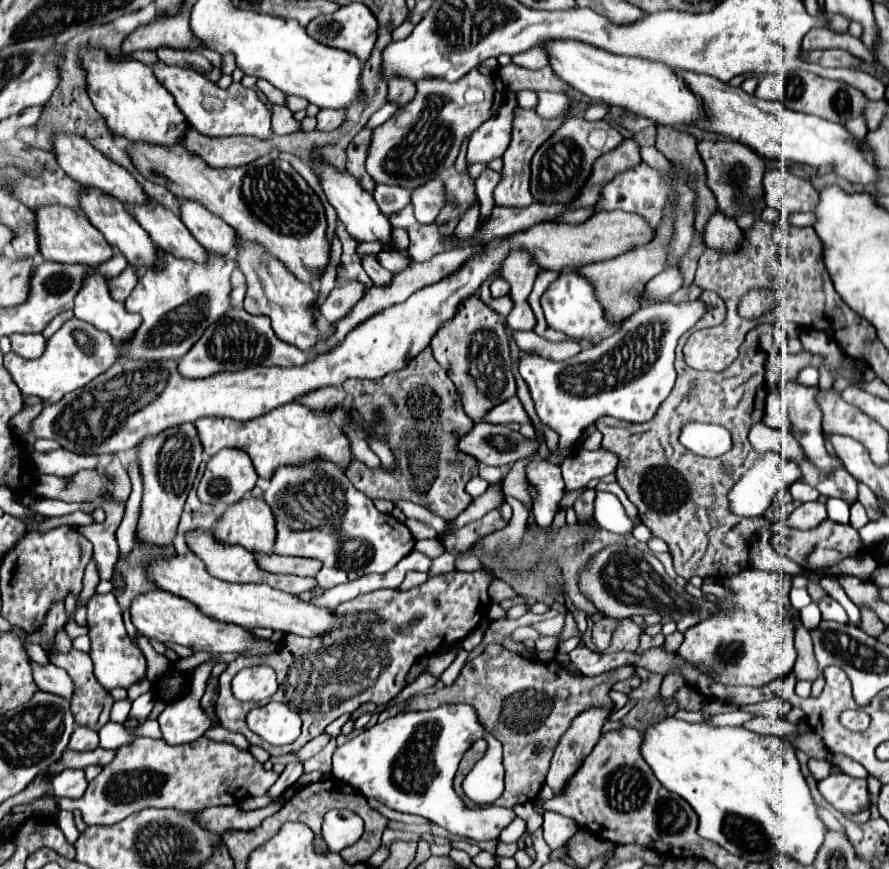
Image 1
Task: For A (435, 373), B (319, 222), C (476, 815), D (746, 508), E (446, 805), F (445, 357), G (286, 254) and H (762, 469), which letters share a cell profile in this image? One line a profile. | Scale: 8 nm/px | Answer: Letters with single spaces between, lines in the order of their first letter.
A
B G
C E
D H
F

